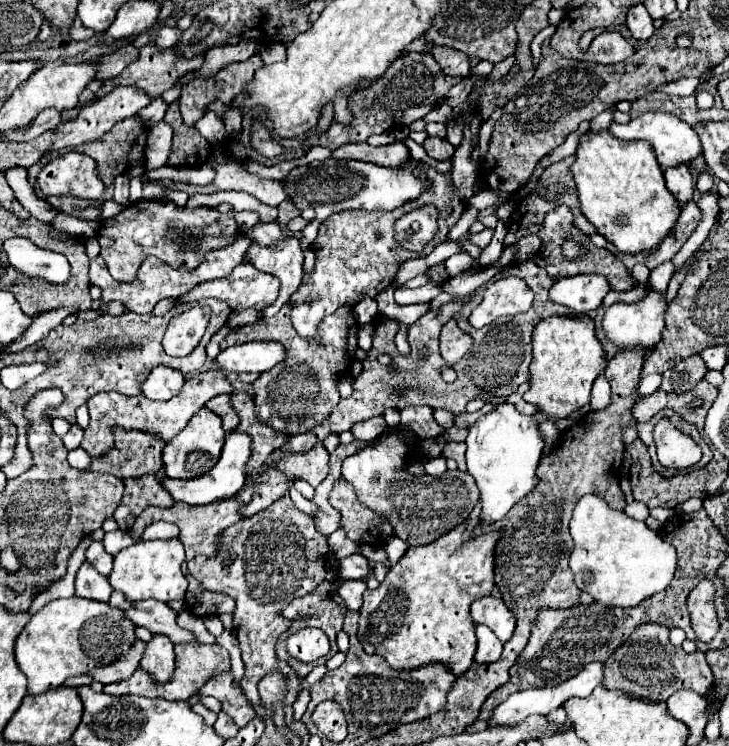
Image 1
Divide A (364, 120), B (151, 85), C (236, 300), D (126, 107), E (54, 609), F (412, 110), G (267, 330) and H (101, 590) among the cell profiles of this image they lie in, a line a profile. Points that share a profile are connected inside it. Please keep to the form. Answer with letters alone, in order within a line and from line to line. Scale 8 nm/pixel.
A F
B
C
D
E
G
H

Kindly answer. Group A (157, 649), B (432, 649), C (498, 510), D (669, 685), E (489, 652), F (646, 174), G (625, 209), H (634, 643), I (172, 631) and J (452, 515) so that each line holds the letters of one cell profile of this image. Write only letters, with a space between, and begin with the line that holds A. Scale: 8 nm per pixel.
A
B
C
D H
E
F G
I
J

